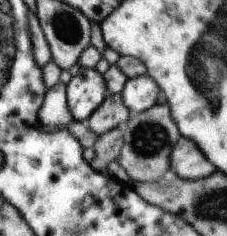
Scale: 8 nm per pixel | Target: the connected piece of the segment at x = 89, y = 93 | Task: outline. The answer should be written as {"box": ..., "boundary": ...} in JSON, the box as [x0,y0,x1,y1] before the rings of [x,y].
{"box":[65,67,106,122],"boundary":[[[77,67],[65,84],[69,112],[75,121],[85,122],[102,103],[106,87],[95,68]]]}

